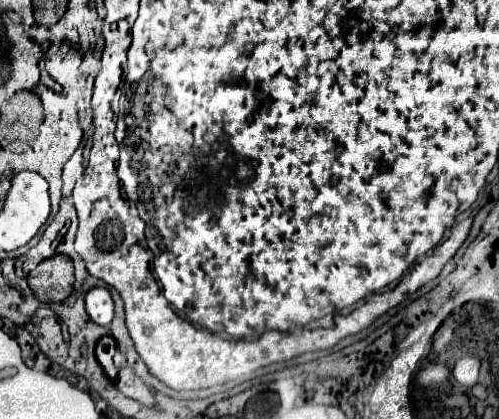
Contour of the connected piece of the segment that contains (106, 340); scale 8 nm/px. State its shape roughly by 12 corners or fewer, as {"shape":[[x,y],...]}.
{"shape":[[104,336],[96,346],[96,358],[114,380],[118,374],[114,360],[116,342]]}

